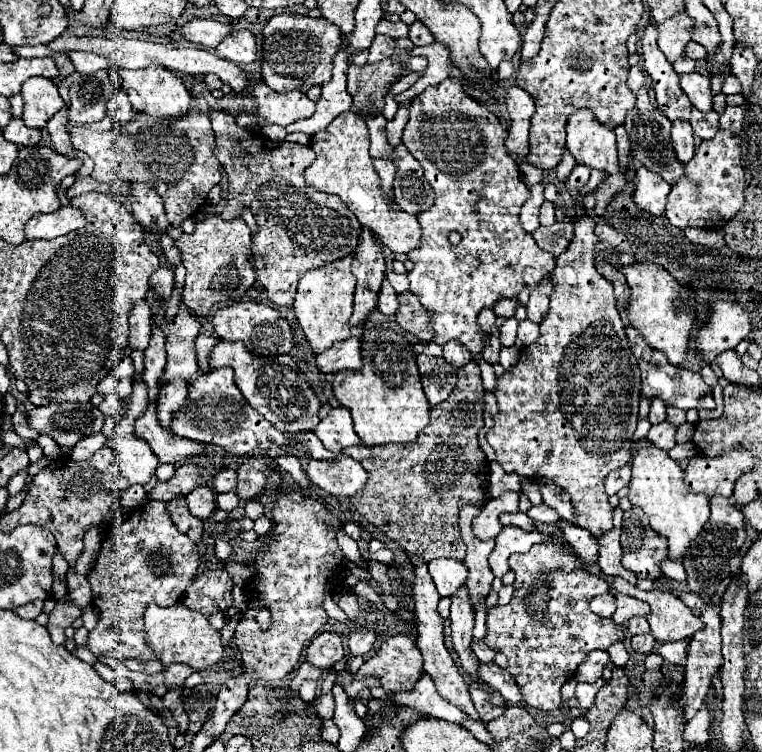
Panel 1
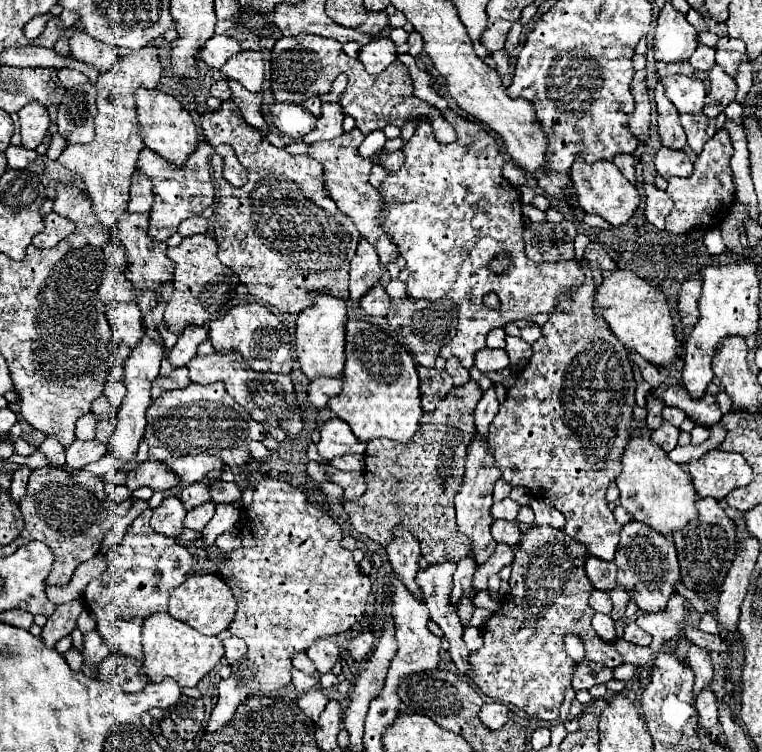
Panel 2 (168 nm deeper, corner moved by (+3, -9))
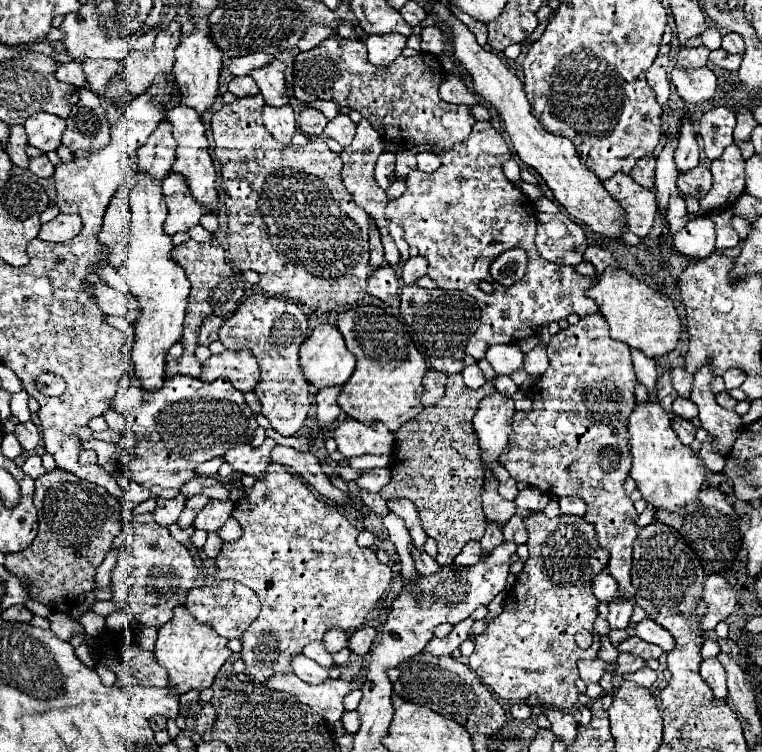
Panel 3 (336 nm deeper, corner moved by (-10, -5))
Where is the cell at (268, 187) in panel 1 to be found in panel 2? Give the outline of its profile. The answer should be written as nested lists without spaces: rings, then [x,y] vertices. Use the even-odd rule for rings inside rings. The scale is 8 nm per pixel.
[[[226,100],[218,110],[206,112],[200,116],[200,126],[210,146],[230,144],[236,150],[238,160],[248,170],[248,182],[242,188],[234,188],[222,176],[222,158],[218,154],[212,156],[212,172],[218,186],[218,204],[214,212],[214,238],[218,244],[218,258],[224,266],[236,272],[242,284],[246,284],[248,292],[256,302],[274,306],[280,312],[300,314],[304,308],[312,304],[310,292],[328,292],[336,298],[348,300],[348,268],[354,258],[360,234],[350,220],[350,216],[342,214],[334,200],[328,196],[322,176],[324,168],[318,160],[308,154],[292,156],[284,148],[272,146],[258,130],[248,126],[240,116],[240,108]]]

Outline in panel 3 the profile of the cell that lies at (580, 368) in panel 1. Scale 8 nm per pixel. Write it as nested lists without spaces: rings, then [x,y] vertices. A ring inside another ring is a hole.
[[[595,312],[591,316],[581,316],[581,320],[575,326],[567,326],[567,328],[559,330],[557,334],[553,334],[551,342],[547,344],[547,356],[549,356],[549,368],[537,378],[535,388],[529,388],[529,392],[527,392],[529,398],[533,400],[533,408],[529,412],[515,412],[515,416],[513,416],[513,436],[511,436],[509,448],[501,454],[499,462],[517,482],[525,482],[529,486],[537,486],[543,492],[547,492],[547,496],[551,496],[551,498],[561,498],[561,496],[581,498],[587,504],[585,520],[595,526],[599,546],[609,552],[607,570],[619,582],[619,598],[635,596],[635,588],[631,586],[629,572],[631,572],[631,546],[633,546],[633,540],[637,538],[637,530],[639,530],[639,526],[637,526],[639,514],[637,514],[637,510],[633,508],[633,502],[629,500],[629,496],[623,490],[623,482],[625,482],[625,478],[629,476],[629,470],[631,470],[631,454],[629,454],[631,452],[631,448],[629,448],[629,438],[631,436],[627,432],[627,416],[631,416],[631,408],[635,408],[635,404],[637,404],[637,400],[635,400],[635,386],[639,384],[639,380],[637,380],[637,376],[633,372],[633,364],[631,364],[631,348],[627,344],[621,344],[619,340],[611,340],[609,328],[607,328],[607,320],[603,320],[601,312]]]

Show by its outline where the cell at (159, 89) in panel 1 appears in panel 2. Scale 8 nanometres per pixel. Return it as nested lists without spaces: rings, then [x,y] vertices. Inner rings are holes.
[[[140,88],[136,96],[136,106],[138,106],[140,132],[144,136],[146,148],[150,148],[152,152],[156,152],[174,166],[186,164],[190,152],[198,148],[198,132],[192,122],[192,116],[182,108],[182,104],[172,94]]]

